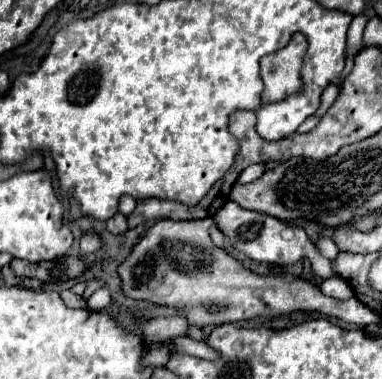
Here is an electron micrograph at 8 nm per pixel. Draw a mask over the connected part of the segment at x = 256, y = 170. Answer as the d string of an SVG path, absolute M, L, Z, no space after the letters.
M254 164L254 166L248 166L242 174L240 174L240 178L238 178L238 182L240 184L246 184L246 182L252 182L252 180L256 180L258 176L262 176L262 172L266 170L266 166L262 166L262 164Z

